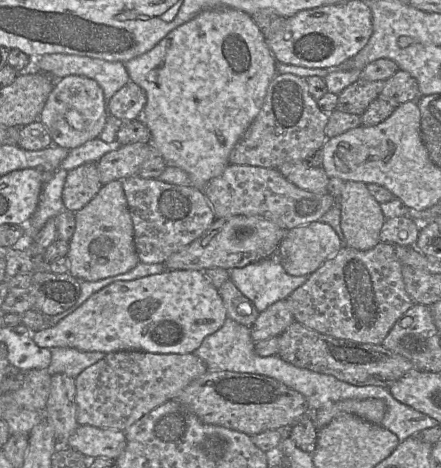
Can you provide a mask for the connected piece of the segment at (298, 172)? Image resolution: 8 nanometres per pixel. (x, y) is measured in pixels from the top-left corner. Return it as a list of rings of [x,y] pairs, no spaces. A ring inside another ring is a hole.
[[[307,161],[287,162],[277,170],[297,187],[317,194],[328,193],[329,177],[323,167],[311,167]]]

